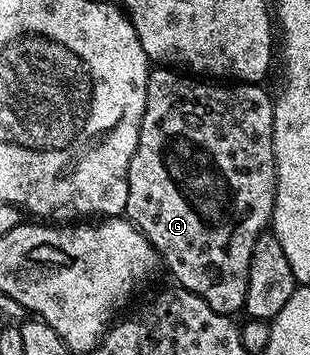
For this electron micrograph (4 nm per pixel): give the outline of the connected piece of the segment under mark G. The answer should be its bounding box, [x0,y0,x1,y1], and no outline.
[126,67,275,315]

